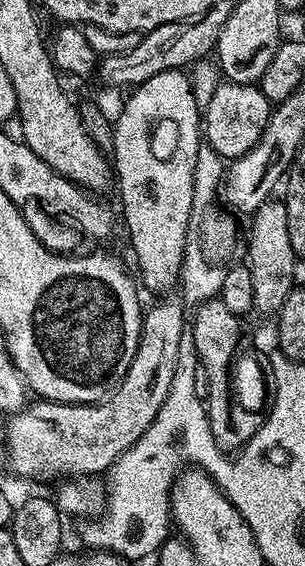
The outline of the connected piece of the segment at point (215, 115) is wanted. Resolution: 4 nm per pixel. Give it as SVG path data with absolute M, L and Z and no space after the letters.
M222 82L202 108L202 134L207 145L225 161L237 160L246 154L262 138L274 105L262 94L256 84L234 84Z

